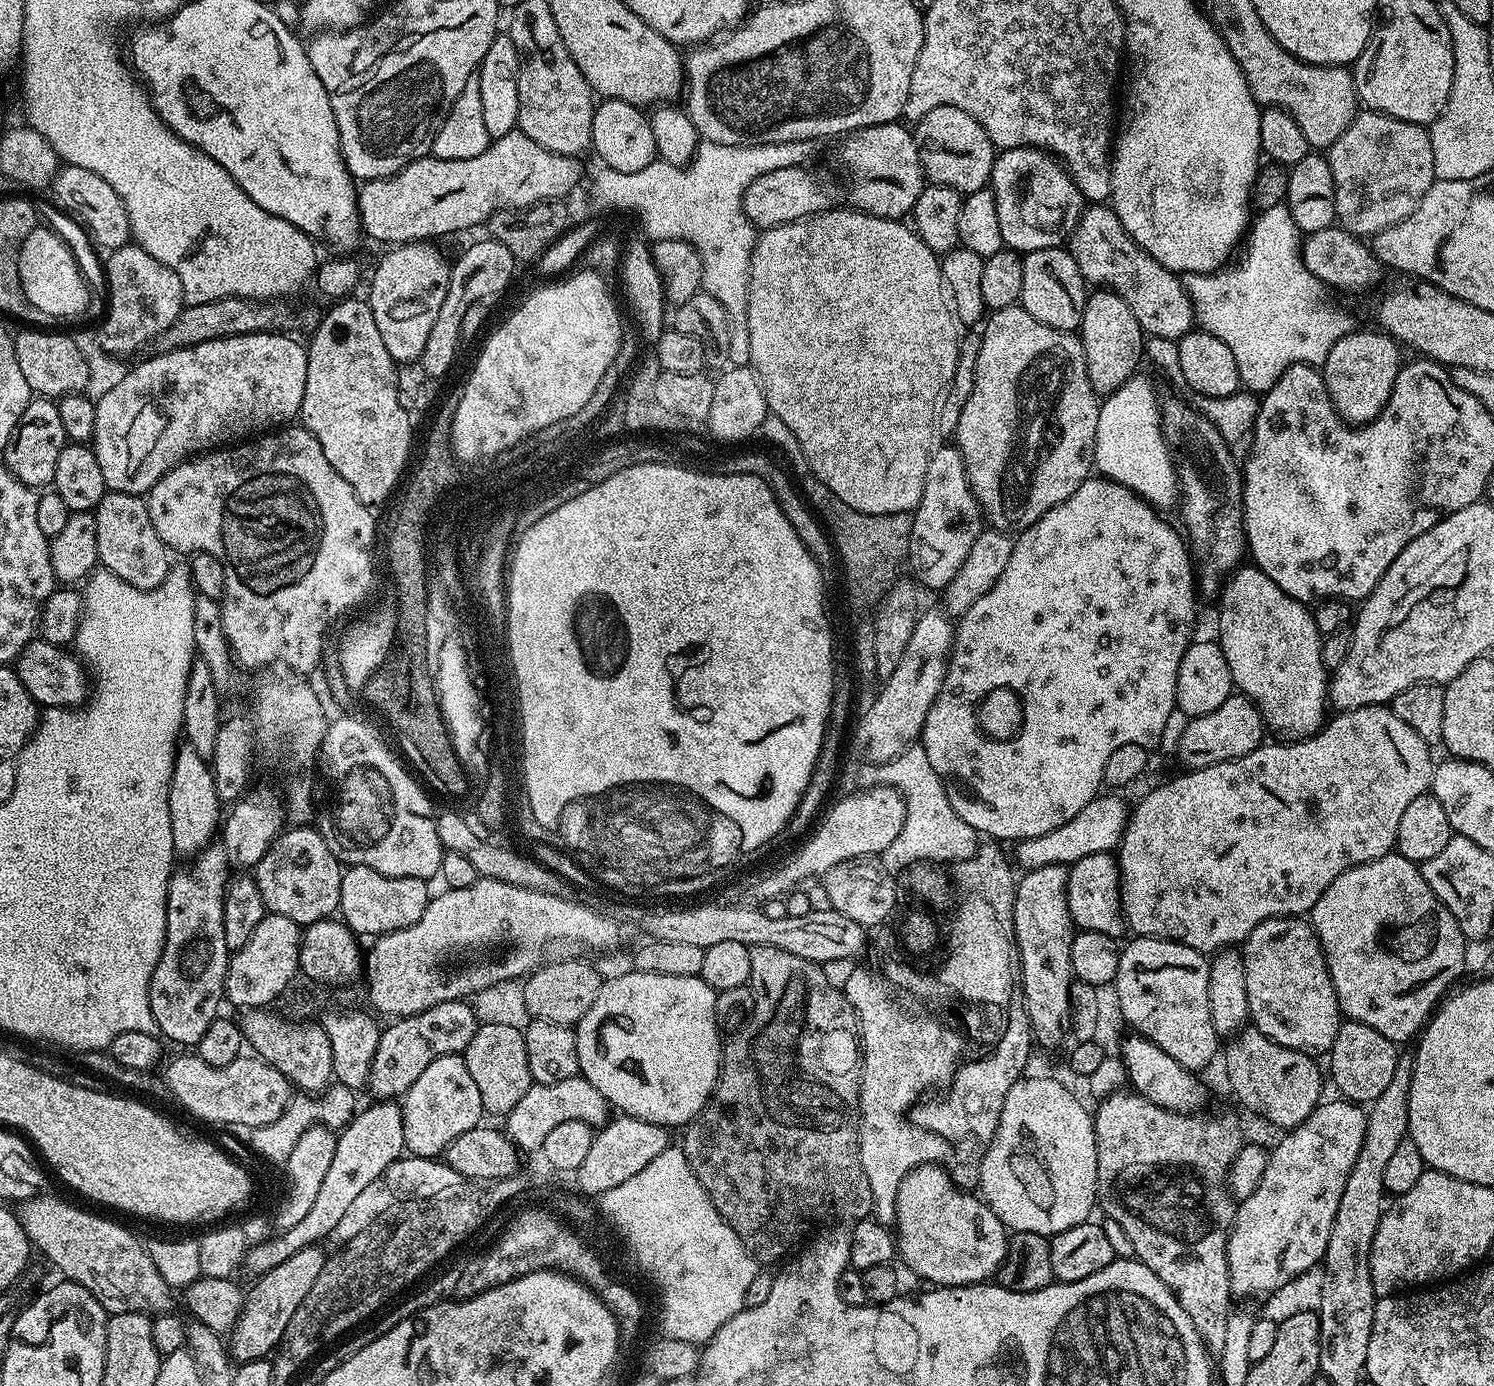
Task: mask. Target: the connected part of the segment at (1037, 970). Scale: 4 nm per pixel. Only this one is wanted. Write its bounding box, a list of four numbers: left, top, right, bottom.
[1014,864,1074,1048]

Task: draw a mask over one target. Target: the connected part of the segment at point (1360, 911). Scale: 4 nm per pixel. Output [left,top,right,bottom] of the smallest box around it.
[1310,850,1466,1046]

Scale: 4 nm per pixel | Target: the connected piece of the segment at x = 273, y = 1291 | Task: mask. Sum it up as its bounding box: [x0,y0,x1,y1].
[230,1246,326,1361]

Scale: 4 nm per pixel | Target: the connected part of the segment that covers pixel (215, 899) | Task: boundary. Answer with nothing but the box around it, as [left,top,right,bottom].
[148,842,230,1046]

